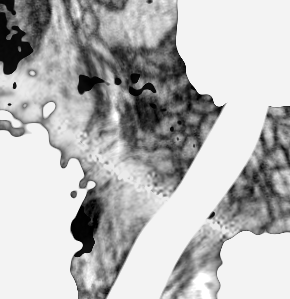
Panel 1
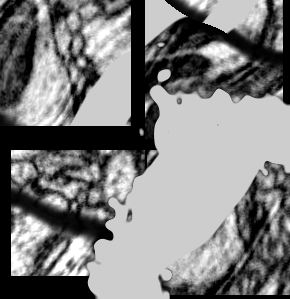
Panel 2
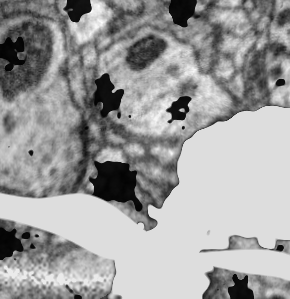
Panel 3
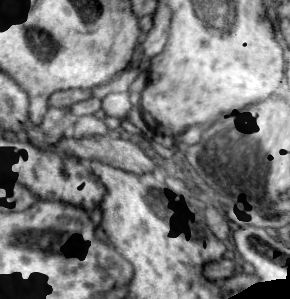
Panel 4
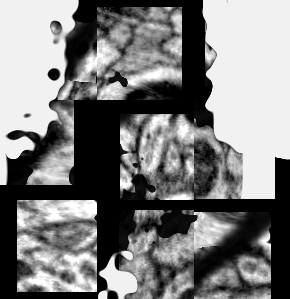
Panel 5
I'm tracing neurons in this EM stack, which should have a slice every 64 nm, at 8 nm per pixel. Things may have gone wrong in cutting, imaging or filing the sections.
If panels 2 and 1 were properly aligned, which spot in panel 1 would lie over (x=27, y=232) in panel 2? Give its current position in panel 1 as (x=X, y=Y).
(x=110, y=226)

